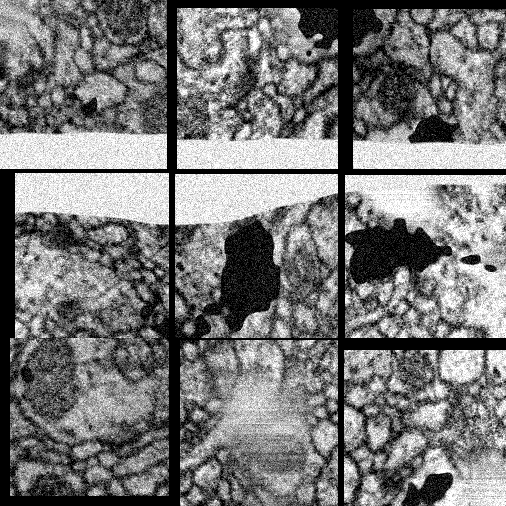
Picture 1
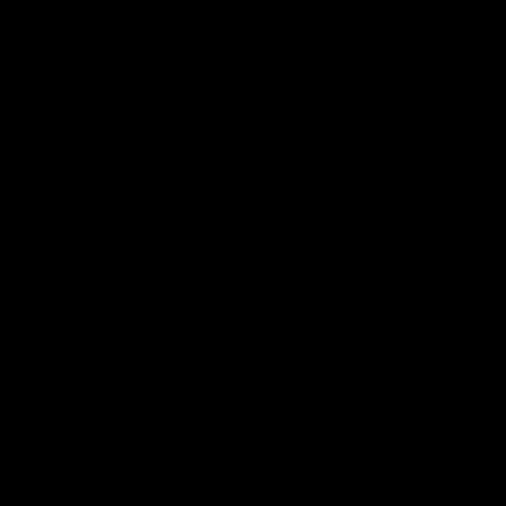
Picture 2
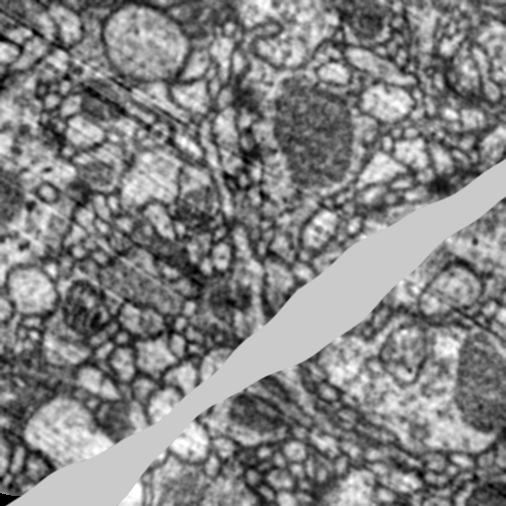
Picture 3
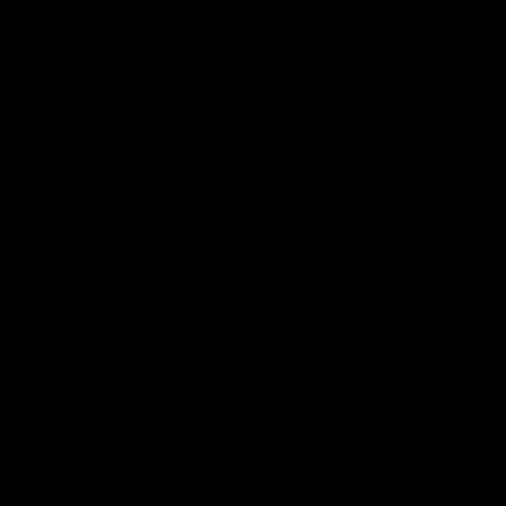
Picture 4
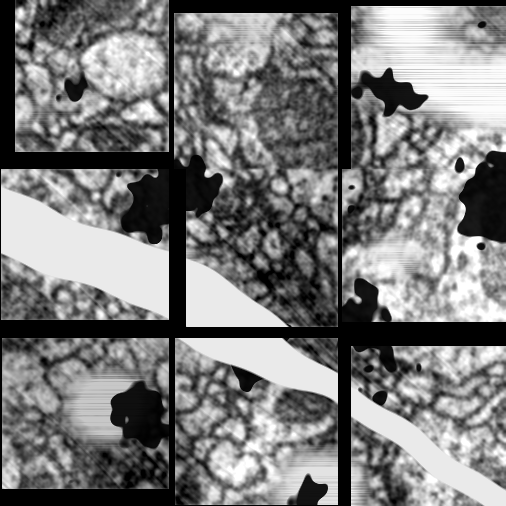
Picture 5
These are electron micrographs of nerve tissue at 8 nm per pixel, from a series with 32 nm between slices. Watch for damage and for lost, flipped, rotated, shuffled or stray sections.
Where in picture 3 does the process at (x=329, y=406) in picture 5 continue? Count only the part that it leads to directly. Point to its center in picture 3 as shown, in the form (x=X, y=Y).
(x=246, y=410)

